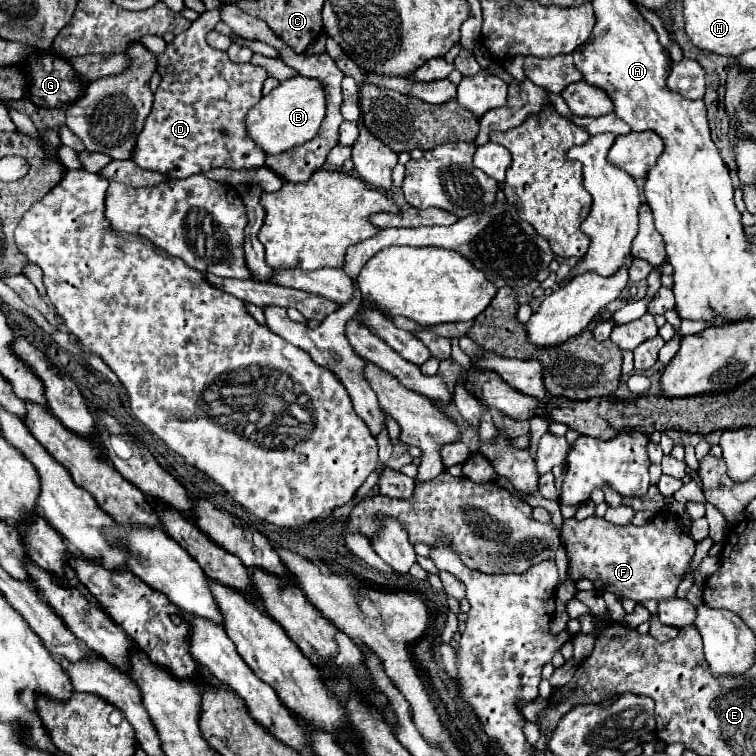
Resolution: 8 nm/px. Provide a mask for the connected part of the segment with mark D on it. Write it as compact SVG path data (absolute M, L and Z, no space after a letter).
M219 8L201 14L189 30L175 36L163 54L157 54L157 72L161 76L159 90L155 90L155 104L145 120L145 128L137 138L137 148L133 160L147 170L157 170L169 178L189 178L193 174L207 172L211 168L231 168L231 170L257 170L265 162L265 154L253 146L253 138L245 130L245 114L263 98L261 88L267 80L265 68L247 64L235 64L229 60L227 52L219 52L205 42L207 32L219 22Z

